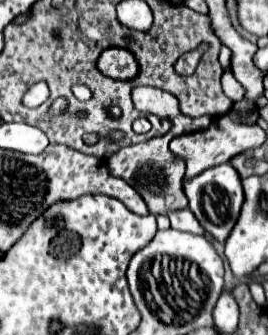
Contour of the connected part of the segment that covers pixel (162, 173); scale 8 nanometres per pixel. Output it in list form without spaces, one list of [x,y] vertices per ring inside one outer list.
[[[175,113],[171,117],[171,121],[173,121],[173,127],[163,137],[155,137],[155,139],[149,139],[145,143],[125,147],[121,151],[115,151],[107,159],[109,173],[115,175],[115,177],[125,179],[143,197],[143,201],[147,203],[147,207],[153,215],[161,215],[161,213],[167,213],[167,211],[173,211],[173,209],[185,209],[187,207],[187,197],[183,193],[185,161],[169,151],[169,141],[173,137],[181,135],[181,133],[187,133],[187,131],[207,129],[209,123],[211,123],[211,117],[203,115],[203,117],[193,119],[193,117],[185,117],[183,113]]]

